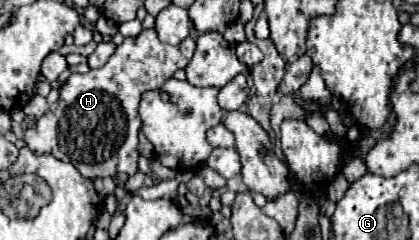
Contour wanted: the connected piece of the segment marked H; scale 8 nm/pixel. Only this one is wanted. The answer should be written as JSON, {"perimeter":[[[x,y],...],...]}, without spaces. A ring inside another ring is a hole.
{"perimeter":[[[145,29],[135,39],[125,39],[115,55],[107,61],[101,69],[91,69],[85,75],[73,73],[65,85],[61,85],[61,97],[57,103],[51,105],[49,113],[43,115],[35,127],[29,127],[25,131],[25,145],[35,155],[53,155],[59,161],[71,163],[83,177],[87,179],[99,179],[99,177],[115,177],[117,173],[135,175],[137,173],[137,159],[139,159],[139,131],[141,131],[141,117],[139,117],[139,103],[141,95],[147,91],[161,89],[167,79],[173,77],[177,69],[185,69],[193,57],[195,41],[187,37],[181,41],[181,45],[167,45],[161,43],[155,29]]]}

